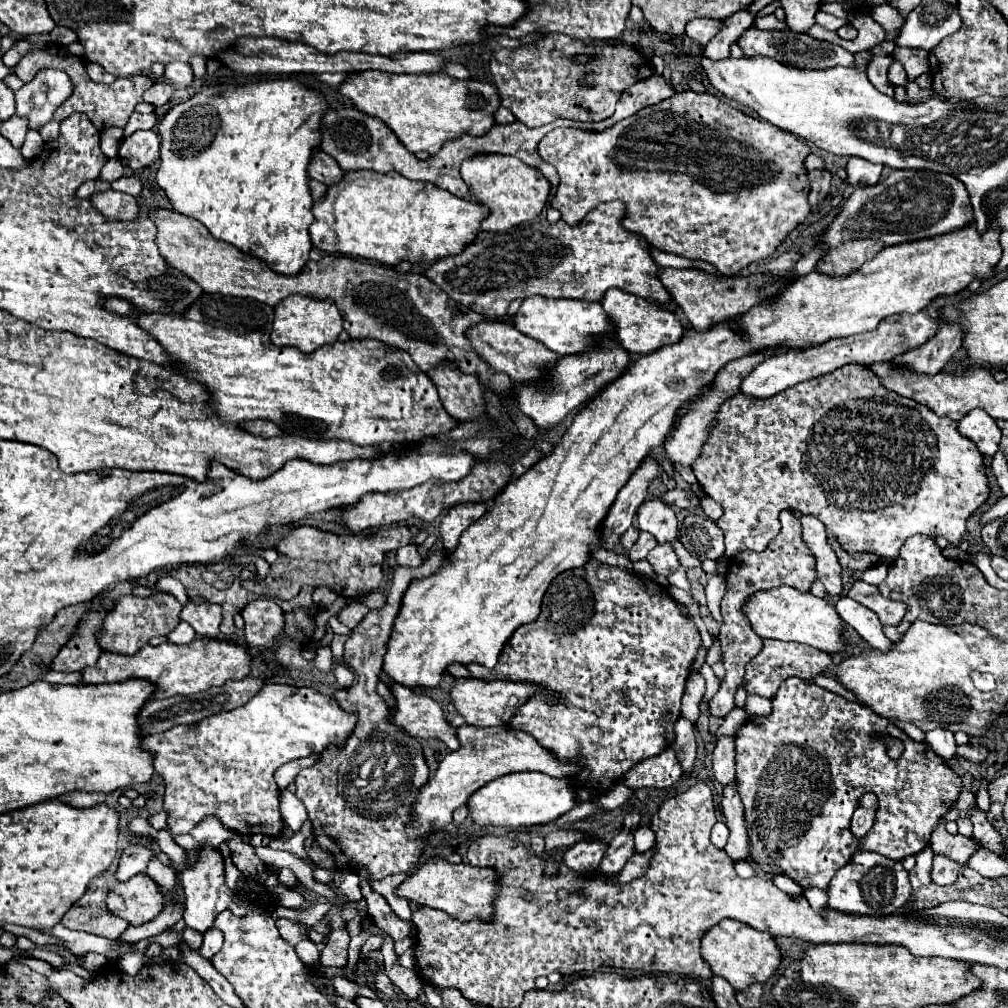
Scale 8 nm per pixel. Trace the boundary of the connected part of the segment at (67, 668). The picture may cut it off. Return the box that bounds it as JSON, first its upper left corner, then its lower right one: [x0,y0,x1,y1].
[52,610,104,672]

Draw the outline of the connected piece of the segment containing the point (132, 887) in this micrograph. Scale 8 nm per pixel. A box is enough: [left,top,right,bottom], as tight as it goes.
[108,874,164,926]

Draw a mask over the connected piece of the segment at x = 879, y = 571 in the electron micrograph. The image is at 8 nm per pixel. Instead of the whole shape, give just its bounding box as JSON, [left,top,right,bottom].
[860,564,888,586]

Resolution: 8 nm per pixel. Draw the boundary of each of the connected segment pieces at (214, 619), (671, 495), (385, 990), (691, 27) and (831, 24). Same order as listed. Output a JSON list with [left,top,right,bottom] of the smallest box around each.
[[180,602,222,640],[660,490,698,508],[374,968,394,998],[686,18,724,44],[816,12,846,30]]

